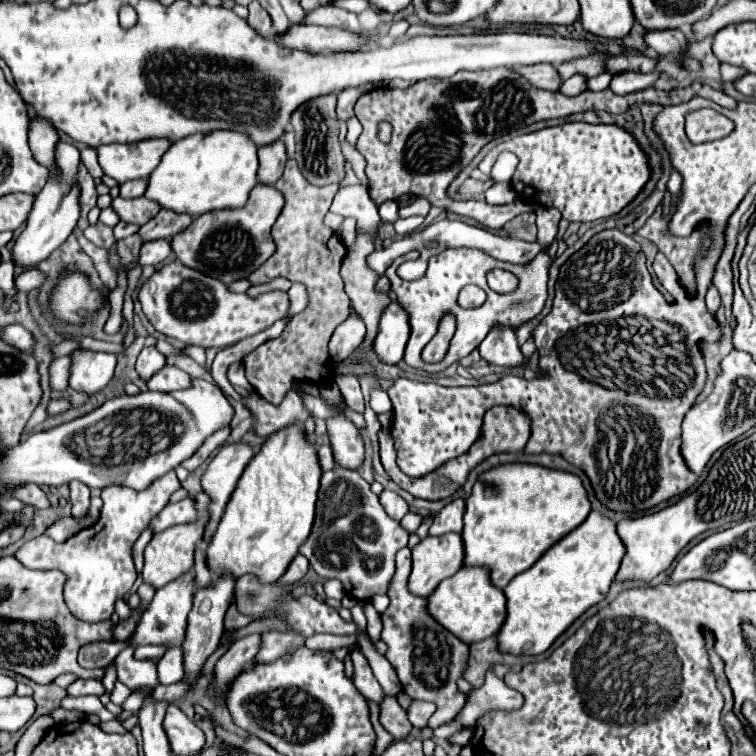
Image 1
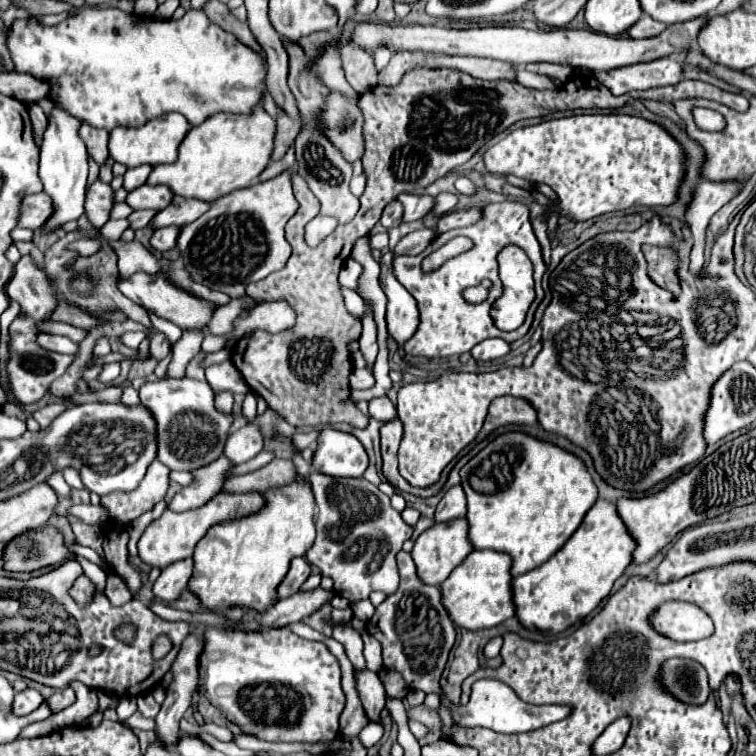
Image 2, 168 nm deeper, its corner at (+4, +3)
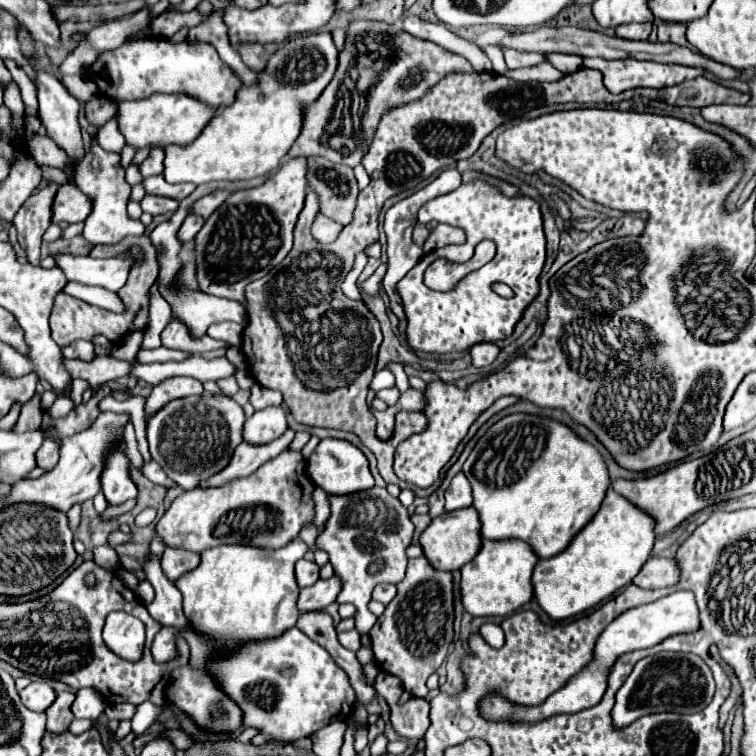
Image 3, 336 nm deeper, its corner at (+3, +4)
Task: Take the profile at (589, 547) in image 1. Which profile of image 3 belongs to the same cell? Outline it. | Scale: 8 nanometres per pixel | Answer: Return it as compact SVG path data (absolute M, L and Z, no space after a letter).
M610 488L596 516L574 536L570 546L550 560L538 560L532 574L536 602L556 622L598 606L632 582L648 560L654 540L654 520Z

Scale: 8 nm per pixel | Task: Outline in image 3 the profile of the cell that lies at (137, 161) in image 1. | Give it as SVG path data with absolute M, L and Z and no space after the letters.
M150 96L150 100L140 100L138 104L118 104L118 128L126 138L128 146L140 148L166 148L170 144L188 146L202 132L204 124L212 118L214 108L206 108L206 104L198 104L188 96Z

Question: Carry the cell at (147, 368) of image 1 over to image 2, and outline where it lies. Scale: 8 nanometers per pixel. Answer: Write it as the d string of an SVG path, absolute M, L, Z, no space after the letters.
M155 331L155 333L151 335L151 357L161 361L161 359L165 359L169 353L171 353L171 341L169 341L163 333Z

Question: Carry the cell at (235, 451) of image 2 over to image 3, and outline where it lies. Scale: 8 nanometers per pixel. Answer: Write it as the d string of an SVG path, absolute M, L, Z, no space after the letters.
M264 408L254 412L252 418L246 420L242 436L248 444L268 444L284 434L286 430L286 414L282 408Z

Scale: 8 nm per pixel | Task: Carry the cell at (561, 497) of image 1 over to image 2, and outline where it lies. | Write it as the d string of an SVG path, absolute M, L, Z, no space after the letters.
M505 431L487 443L467 465L463 465L461 485L469 503L467 519L471 543L475 549L509 553L513 557L513 575L523 575L557 553L581 525L591 505L597 501L597 485L579 457L523 431Z

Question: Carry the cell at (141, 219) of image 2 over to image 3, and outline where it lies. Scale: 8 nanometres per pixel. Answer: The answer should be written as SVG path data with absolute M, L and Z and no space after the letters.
M146 196L142 202L140 202L142 210L152 214L152 216L160 216L160 214L174 214L178 210L178 202L172 200L172 198L156 198L156 196Z

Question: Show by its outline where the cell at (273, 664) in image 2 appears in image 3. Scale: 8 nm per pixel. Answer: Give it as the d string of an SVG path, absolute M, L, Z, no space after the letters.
M148 552L144 570L156 590L154 602L146 606L150 616L154 616L154 620L162 626L180 630L190 646L190 664L196 670L204 670L218 684L218 688L234 700L234 704L242 710L244 726L256 728L258 732L288 744L318 732L332 720L344 722L352 714L356 696L346 680L346 674L334 664L322 646L314 644L314 640L310 640L296 626L276 638L252 640L234 648L224 648L224 656L218 656L216 642L202 632L194 632L190 620L186 620L182 610L182 594L174 584L170 584L170 580L166 580L160 560L152 552Z

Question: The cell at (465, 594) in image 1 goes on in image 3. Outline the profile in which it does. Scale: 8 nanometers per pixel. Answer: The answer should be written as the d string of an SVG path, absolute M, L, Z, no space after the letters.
M484 540L480 552L460 570L464 610L472 616L508 616L516 612L532 600L530 576L536 562L538 558L534 552L530 552L526 544L518 544L518 540L502 540L502 544L490 544L490 540Z

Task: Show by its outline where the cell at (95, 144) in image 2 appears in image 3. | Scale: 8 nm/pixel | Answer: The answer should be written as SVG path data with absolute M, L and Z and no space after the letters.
M96 96L94 100L86 102L86 106L84 106L84 116L86 116L86 120L88 120L96 130L100 130L106 122L110 122L110 118L116 116L116 108L118 108L116 102L108 100L108 98L104 98L104 96Z

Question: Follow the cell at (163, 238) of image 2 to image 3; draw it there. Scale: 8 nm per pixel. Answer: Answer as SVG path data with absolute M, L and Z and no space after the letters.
M186 216L186 220L182 222L180 230L178 230L178 240L180 242L190 242L194 240L194 236L198 234L198 230L202 228L204 220L200 216Z

